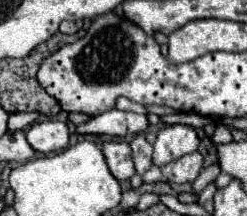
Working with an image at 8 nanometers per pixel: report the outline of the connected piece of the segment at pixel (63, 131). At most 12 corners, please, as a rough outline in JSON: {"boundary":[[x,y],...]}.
{"boundary":[[63,121],[31,125],[27,141],[39,153],[69,145]]}

